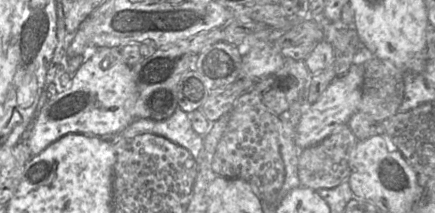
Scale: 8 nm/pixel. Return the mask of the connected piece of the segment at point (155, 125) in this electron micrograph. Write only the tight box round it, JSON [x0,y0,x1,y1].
[121,108,203,160]

